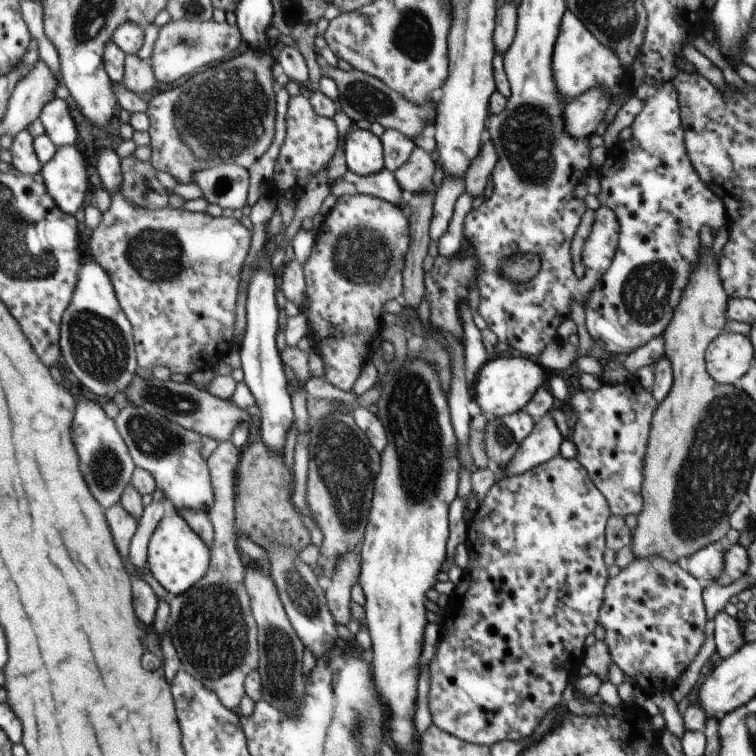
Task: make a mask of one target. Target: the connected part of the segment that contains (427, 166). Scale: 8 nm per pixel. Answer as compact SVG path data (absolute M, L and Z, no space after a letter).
M415 146L408 162L395 170L394 176L400 188L407 194L435 194L439 189L433 181L436 164L430 154Z

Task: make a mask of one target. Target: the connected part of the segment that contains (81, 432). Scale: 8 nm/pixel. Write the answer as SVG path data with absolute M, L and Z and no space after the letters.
M81 395L78 414L74 416L74 442L78 442L78 454L82 454L82 474L86 474L90 490L94 490L94 498L98 498L98 502L102 502L106 509L121 504L121 498L135 473L134 460L130 458L128 446L120 436L114 419L105 414L98 402Z

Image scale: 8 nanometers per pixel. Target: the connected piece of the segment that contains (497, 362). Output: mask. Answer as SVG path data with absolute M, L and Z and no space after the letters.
M523 355L493 356L480 368L471 390L472 399L487 418L500 418L518 412L534 398L540 386L548 386L549 378L544 368L534 359Z

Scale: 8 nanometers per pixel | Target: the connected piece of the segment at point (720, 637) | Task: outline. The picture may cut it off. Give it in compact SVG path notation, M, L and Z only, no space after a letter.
M725 611L718 612L714 619L714 640L716 652L722 659L730 658L742 646L746 644L746 638L742 636L741 617L730 617Z

